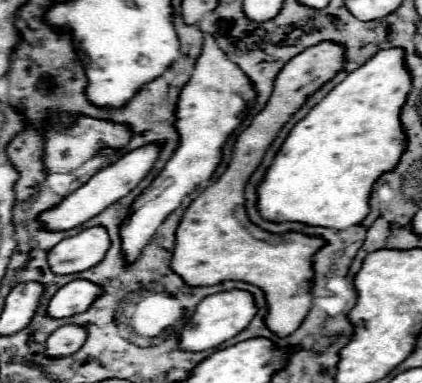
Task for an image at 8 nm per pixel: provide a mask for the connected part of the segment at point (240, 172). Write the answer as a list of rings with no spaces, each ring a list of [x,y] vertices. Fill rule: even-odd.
[[[322,41],[304,49],[288,61],[276,75],[274,91],[266,107],[252,119],[250,127],[236,137],[232,159],[226,173],[206,187],[184,211],[178,229],[170,267],[190,287],[216,285],[222,281],[244,281],[262,289],[268,305],[264,325],[276,337],[288,337],[296,331],[312,305],[312,255],[324,245],[318,237],[300,233],[272,235],[250,223],[244,211],[244,185],[260,165],[266,149],[282,125],[304,105],[306,97],[330,81],[344,65],[344,47]]]

